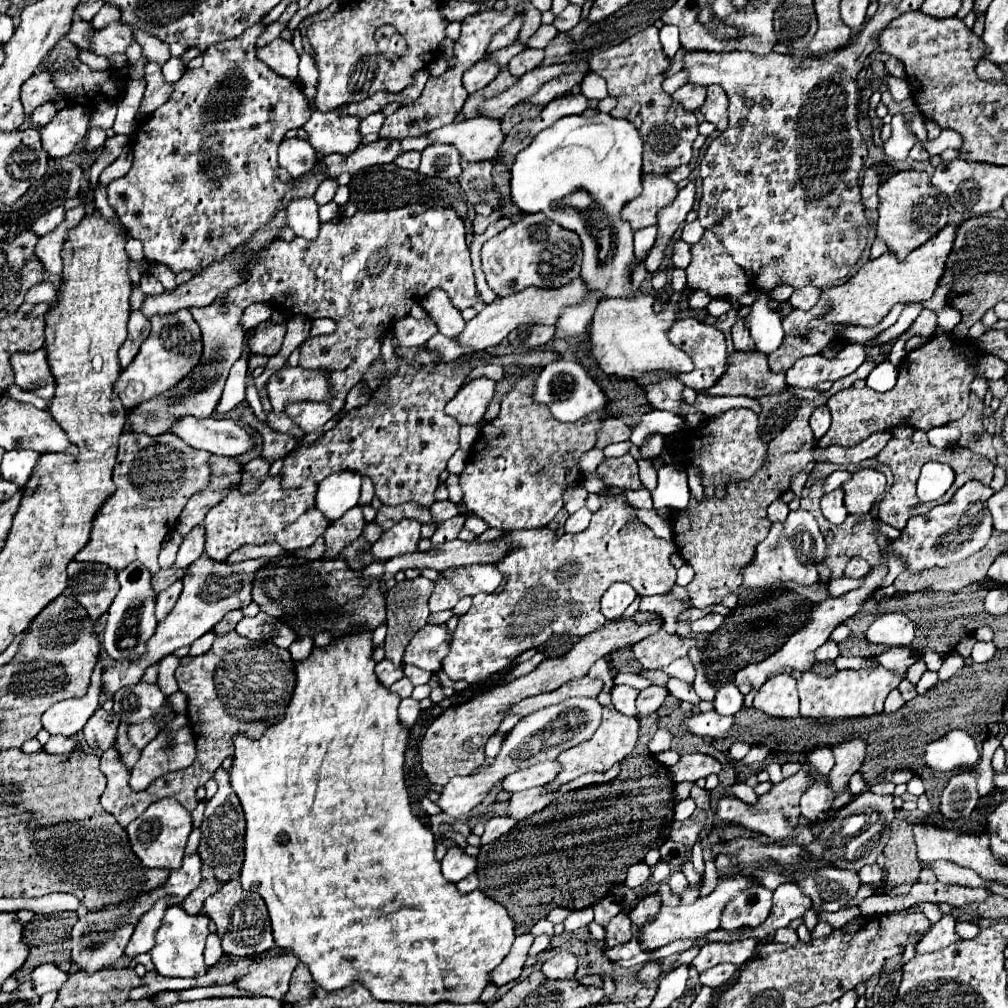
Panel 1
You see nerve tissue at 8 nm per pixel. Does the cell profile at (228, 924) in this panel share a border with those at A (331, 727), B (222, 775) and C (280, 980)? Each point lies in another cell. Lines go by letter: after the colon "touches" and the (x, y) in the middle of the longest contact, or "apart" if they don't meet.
A: touches (264, 904)
B: touches (229, 880)
C: touches (261, 954)

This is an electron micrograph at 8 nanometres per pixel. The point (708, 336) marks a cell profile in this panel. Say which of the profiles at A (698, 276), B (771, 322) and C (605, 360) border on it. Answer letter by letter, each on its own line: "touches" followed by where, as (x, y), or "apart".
A: apart
B: apart
C: touches (679, 349)

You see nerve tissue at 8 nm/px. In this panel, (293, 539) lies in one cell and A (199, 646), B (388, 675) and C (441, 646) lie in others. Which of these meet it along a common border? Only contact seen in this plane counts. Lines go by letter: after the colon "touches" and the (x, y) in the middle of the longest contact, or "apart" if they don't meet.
A: apart
B: apart
C: apart

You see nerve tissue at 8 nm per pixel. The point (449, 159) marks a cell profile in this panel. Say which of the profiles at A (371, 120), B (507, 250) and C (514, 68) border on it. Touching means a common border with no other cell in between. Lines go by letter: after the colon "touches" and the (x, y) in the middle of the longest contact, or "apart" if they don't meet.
A: apart
B: apart
C: apart

